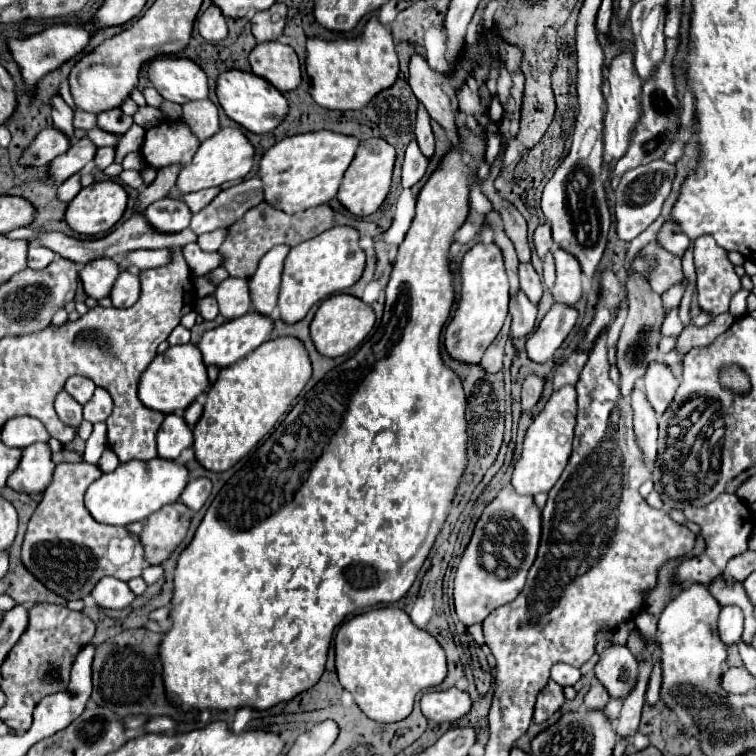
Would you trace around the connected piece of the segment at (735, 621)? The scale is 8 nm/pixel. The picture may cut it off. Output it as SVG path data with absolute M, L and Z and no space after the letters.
M723 607L719 615L719 637L725 645L733 645L741 639L743 615L737 607Z

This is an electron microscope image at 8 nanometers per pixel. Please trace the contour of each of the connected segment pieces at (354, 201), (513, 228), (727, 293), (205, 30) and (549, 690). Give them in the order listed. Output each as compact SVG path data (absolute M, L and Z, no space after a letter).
M371 137L371 139L361 141L353 163L345 171L345 177L343 177L343 183L339 187L337 199L353 215L363 217L363 215L375 213L381 207L381 203L385 201L387 193L389 193L391 177L393 177L393 165L395 165L395 147L393 145L389 145L385 139L379 139L379 137Z
M493 169L491 177L487 181L481 181L481 189L489 197L493 207L501 213L501 217L505 221L505 233L513 241L519 261L521 263L531 263L531 249L529 249L529 239L527 239L527 221L509 201L499 197L497 189L493 187L493 181L495 181L497 173L499 173L499 169Z
M713 235L695 239L695 271L701 309L713 315L729 311L731 297L741 291L741 279L727 251L717 247Z
M211 5L203 11L203 15L197 19L197 27L203 39L215 43L227 37L227 21L221 11L217 11L217 5Z
M549 681L545 685L545 689L539 693L537 697L537 705L535 705L535 723L543 723L547 721L553 713L557 713L565 703L565 695L563 695L563 687Z

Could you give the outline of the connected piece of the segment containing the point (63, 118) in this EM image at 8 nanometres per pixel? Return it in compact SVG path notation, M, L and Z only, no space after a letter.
M57 95L53 97L53 123L55 127L69 139L69 141L75 141L75 127L73 127L73 109Z

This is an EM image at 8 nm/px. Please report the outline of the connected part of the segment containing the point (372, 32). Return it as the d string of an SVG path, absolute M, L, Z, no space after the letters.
M371 17L361 37L339 37L337 41L325 41L311 37L307 39L307 75L311 77L311 97L327 109L361 109L373 95L391 87L399 75L399 57L395 51L391 31L377 19Z

